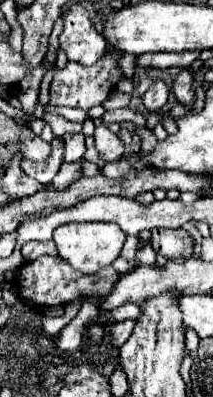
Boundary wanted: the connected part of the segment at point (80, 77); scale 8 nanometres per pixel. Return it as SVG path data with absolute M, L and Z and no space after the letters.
M106 53L102 59L98 59L90 67L68 61L66 67L54 69L54 79L50 83L50 101L48 101L48 105L52 105L52 107L62 107L62 105L82 107L86 111L94 105L100 105L116 89L118 81L124 79L124 73L118 65L120 57L122 57L120 53Z

